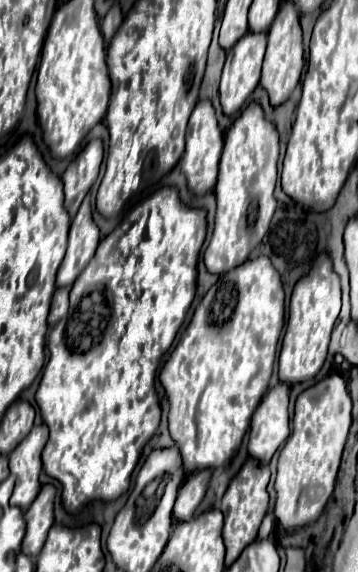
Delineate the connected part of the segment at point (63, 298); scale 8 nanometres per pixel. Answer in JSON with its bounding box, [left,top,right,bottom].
[49,288,69,328]

